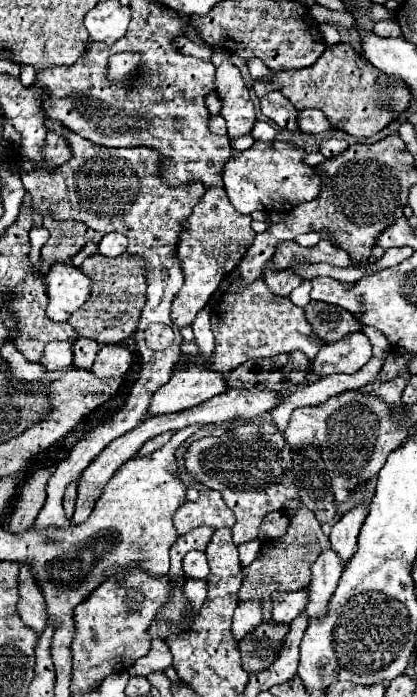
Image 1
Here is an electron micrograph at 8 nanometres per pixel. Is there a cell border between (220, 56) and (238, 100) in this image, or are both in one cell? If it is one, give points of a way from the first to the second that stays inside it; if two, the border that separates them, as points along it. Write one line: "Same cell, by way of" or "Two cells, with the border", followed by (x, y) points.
Same cell, by way of (226, 61), (236, 101)

